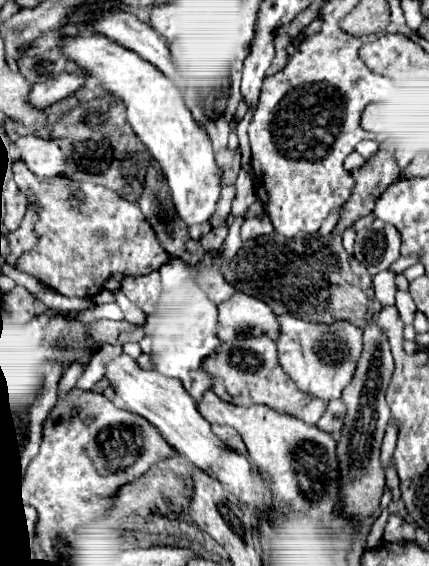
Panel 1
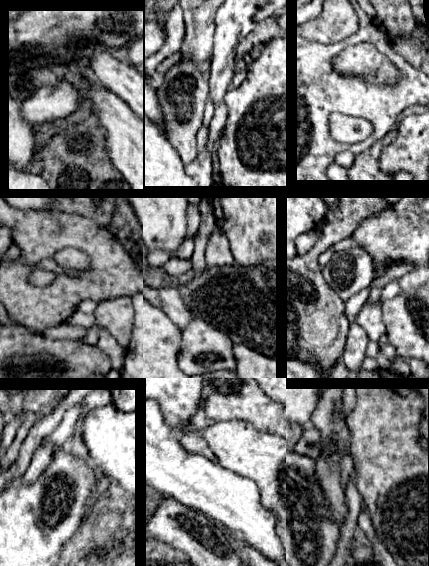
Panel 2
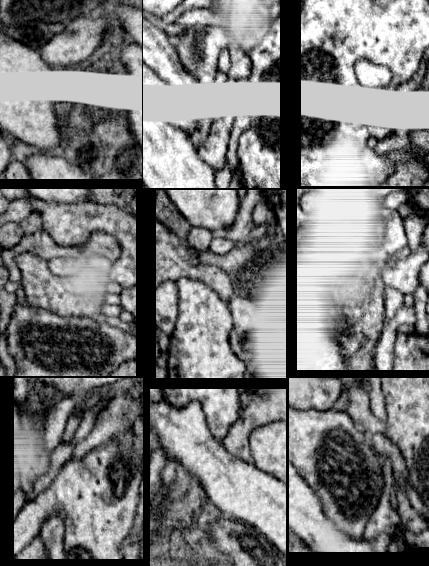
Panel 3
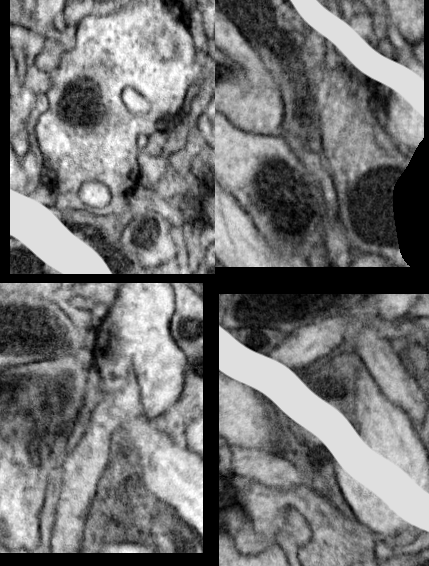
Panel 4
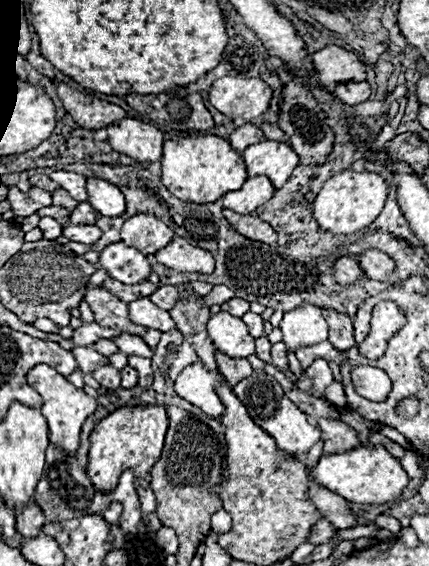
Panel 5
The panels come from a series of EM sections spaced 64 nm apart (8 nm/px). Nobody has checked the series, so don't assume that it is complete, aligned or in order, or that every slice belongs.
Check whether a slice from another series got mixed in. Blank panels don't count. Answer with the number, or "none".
5

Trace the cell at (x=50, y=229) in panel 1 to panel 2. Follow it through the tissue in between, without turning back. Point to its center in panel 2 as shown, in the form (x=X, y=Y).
(x=40, y=233)

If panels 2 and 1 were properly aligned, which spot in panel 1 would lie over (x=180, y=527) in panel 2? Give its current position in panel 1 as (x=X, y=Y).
(x=220, y=516)

